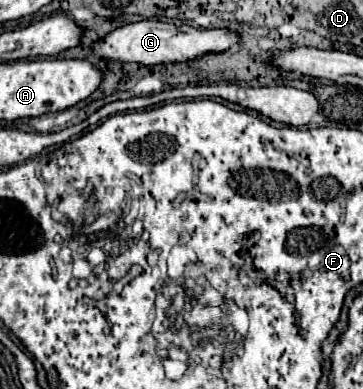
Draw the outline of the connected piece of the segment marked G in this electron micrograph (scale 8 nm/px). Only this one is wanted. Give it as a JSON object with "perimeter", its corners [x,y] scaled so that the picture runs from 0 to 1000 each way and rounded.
{"perimeter":[[[383,54],[317,75],[284,105],[256,116],[256,131],[306,157],[350,157],[388,167],[438,167],[438,162],[510,162],[532,157],[565,136],[620,136],[642,121],[658,121],[664,90],[642,75],[537,75],[526,64],[477,64],[449,54]]]}

